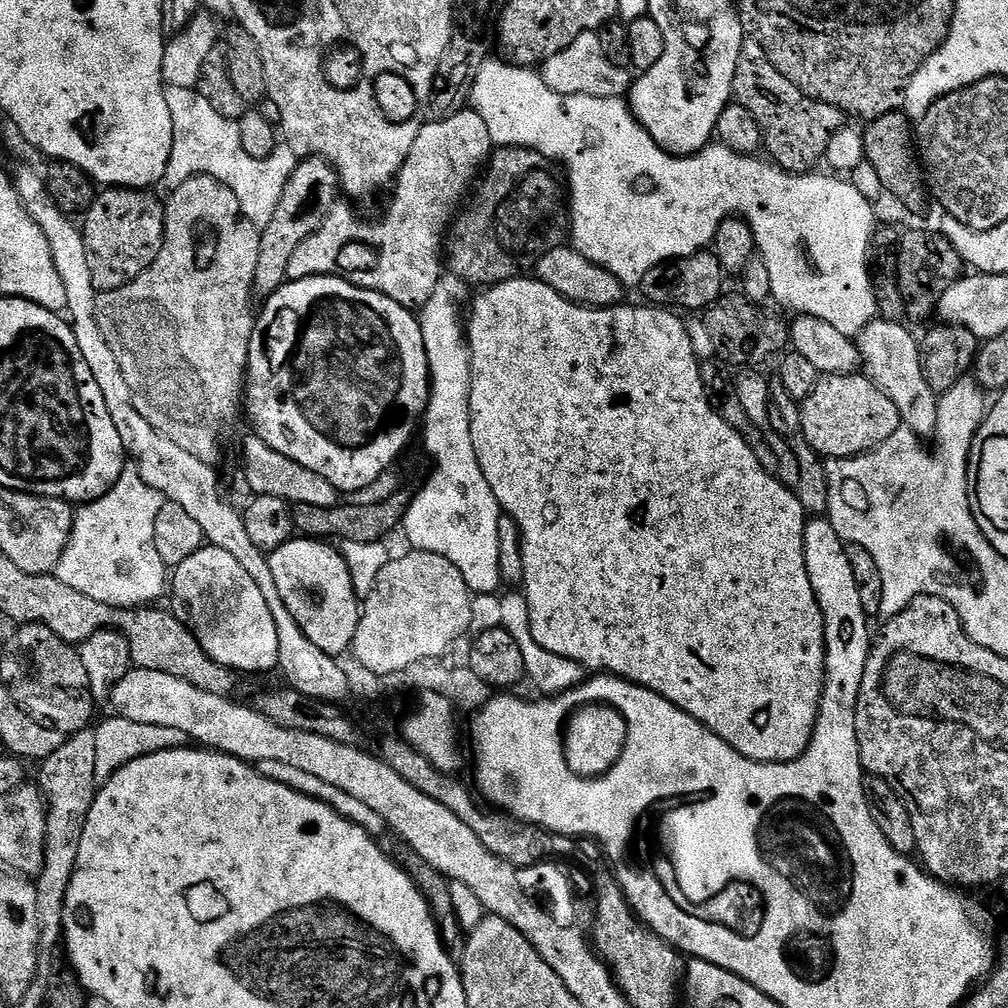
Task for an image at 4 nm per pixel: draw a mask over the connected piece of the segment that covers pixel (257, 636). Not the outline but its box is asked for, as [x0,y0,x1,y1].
[170,546,279,674]

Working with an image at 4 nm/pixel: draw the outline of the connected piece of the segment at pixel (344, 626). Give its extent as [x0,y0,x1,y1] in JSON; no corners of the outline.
[267,538,362,658]

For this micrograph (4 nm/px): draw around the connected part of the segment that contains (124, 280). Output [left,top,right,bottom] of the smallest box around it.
[83,187,164,293]

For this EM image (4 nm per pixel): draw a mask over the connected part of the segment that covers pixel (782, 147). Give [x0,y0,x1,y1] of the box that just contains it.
[733,38,845,173]

